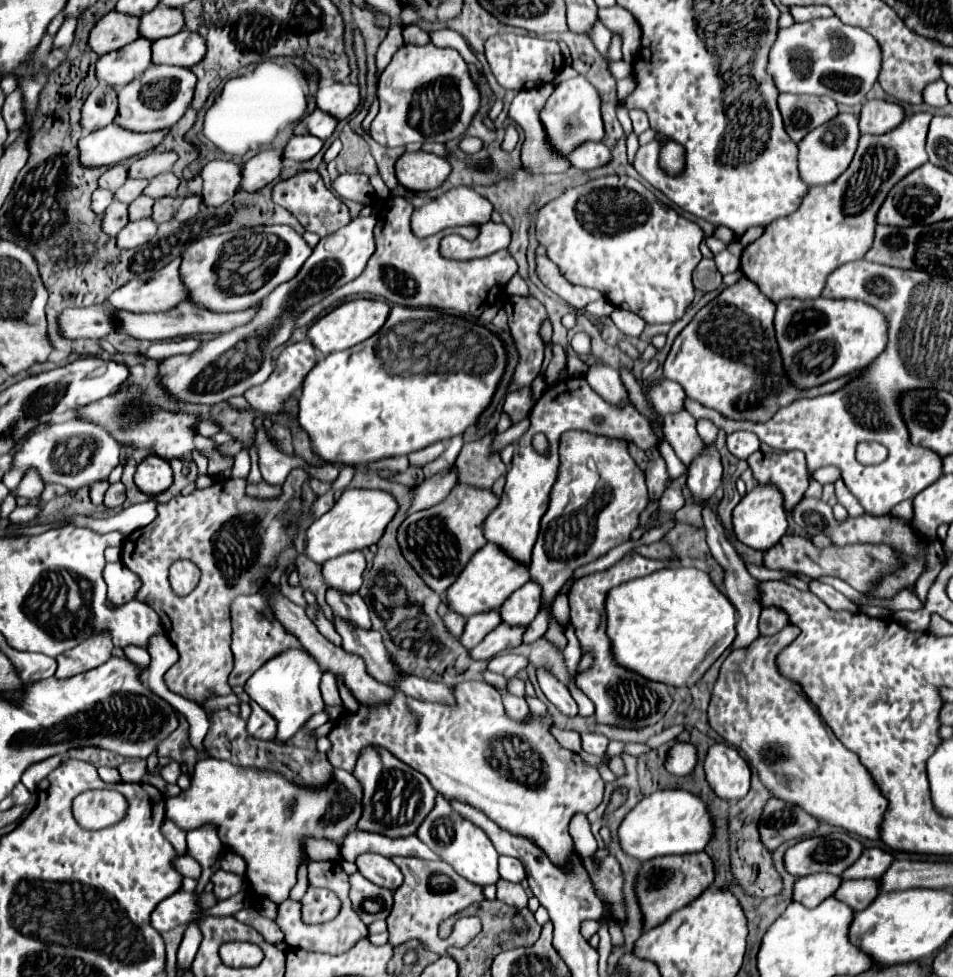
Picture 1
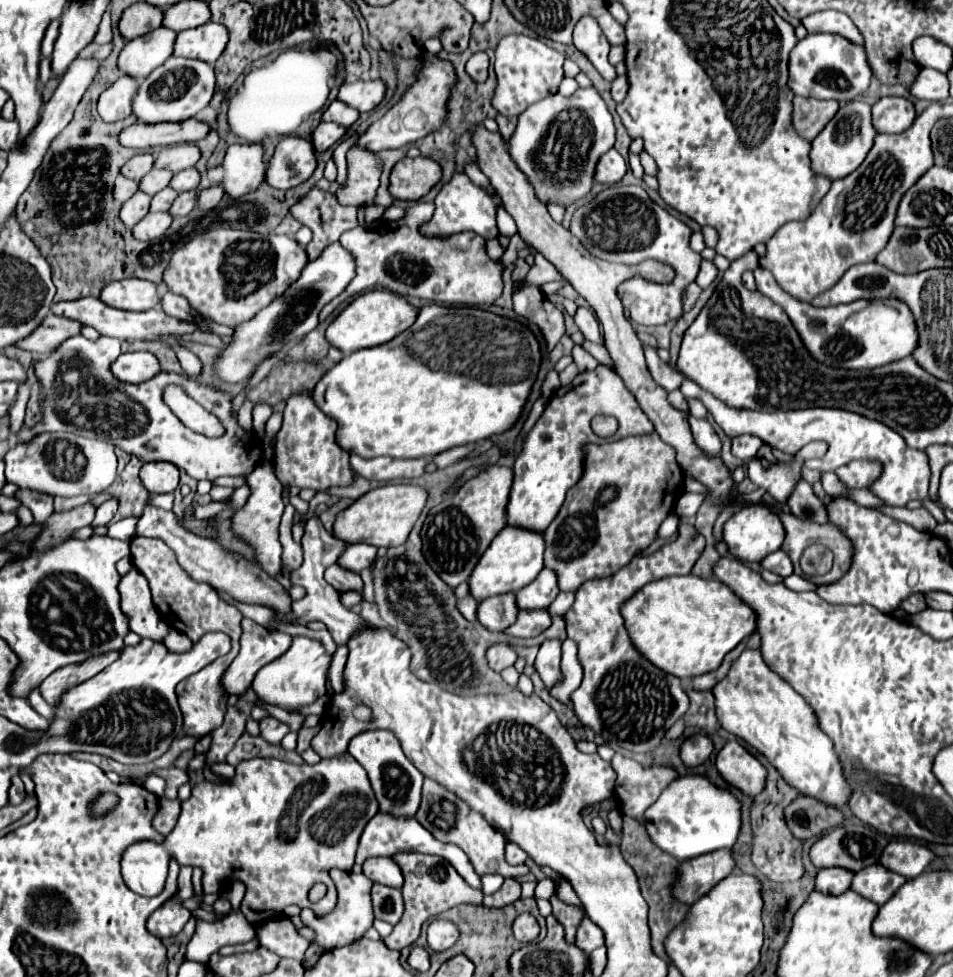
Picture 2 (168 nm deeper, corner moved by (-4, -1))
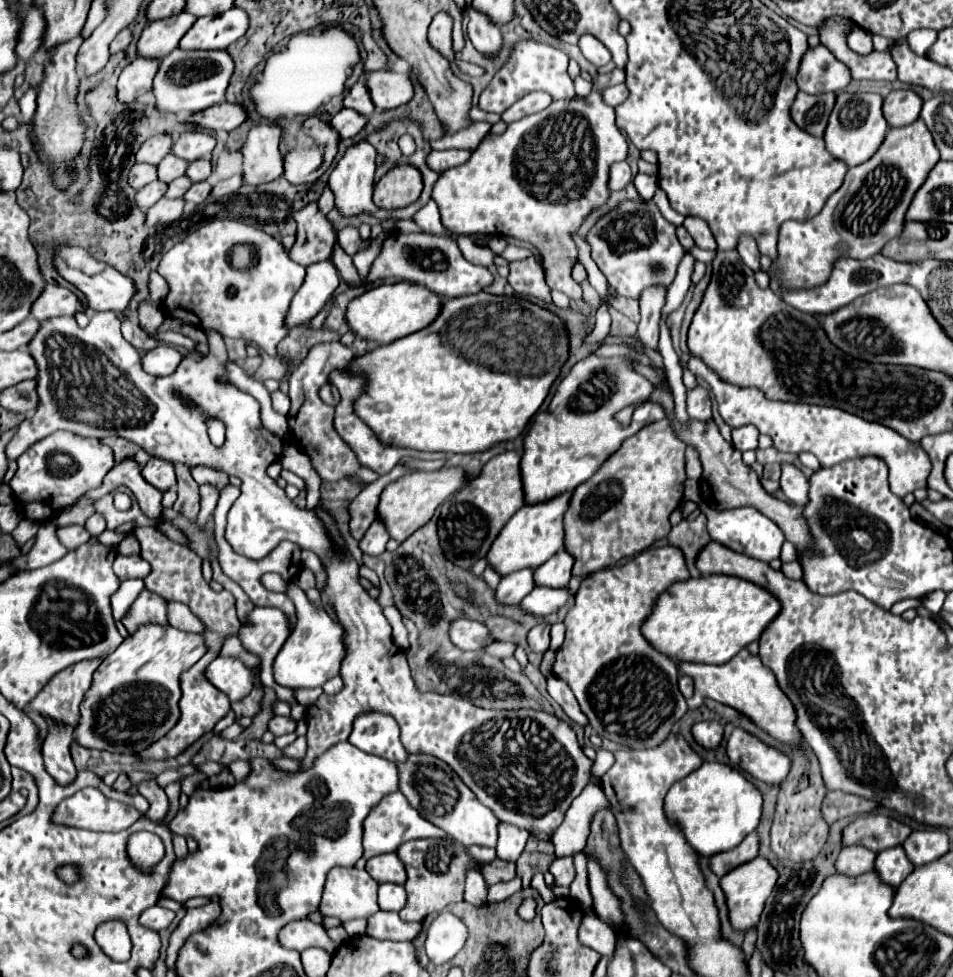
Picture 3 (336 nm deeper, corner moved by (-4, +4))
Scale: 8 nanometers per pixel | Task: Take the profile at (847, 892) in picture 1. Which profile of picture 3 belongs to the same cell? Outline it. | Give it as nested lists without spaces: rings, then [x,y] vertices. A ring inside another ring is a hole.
[[[902,845],[878,853],[876,871],[880,873],[882,881],[892,883],[892,887],[898,887],[912,873],[912,869],[914,869],[914,865],[904,855],[904,847]]]

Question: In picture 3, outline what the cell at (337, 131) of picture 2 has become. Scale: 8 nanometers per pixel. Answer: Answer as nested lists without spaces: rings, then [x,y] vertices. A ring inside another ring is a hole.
[[[342,109],[342,111],[332,119],[332,127],[334,127],[336,131],[340,131],[338,135],[340,135],[342,139],[358,135],[358,133],[366,127],[366,123],[368,123],[368,117],[360,115],[358,111],[352,111],[352,109]]]

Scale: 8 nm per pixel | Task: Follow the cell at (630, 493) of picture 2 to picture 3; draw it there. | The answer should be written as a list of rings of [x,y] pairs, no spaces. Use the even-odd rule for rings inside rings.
[[[668,419],[650,423],[642,427],[636,435],[628,437],[622,447],[600,467],[596,475],[592,475],[586,483],[576,487],[574,497],[570,501],[570,509],[564,517],[566,531],[566,549],[576,557],[576,565],[572,569],[574,575],[594,573],[624,557],[632,557],[644,549],[648,549],[654,541],[664,539],[670,533],[670,513],[678,507],[684,495],[684,441],[678,439],[672,423]]]

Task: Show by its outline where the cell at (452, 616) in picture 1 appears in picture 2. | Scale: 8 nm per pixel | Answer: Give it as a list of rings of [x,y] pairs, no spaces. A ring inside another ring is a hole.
[[[468,594],[466,598],[462,598],[462,600],[458,600],[456,608],[460,608],[460,614],[462,614],[464,618],[476,620],[476,608],[478,608],[478,602],[476,602],[470,594]]]

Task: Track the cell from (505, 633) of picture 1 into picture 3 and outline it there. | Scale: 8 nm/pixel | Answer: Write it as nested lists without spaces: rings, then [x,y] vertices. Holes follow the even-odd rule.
[[[534,587],[534,591],[524,597],[522,607],[536,615],[548,615],[548,613],[558,611],[568,599],[570,599],[570,591],[566,587],[562,587],[562,589]]]

